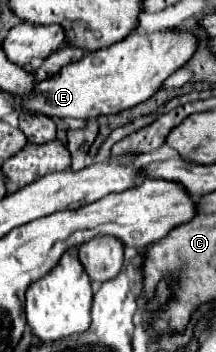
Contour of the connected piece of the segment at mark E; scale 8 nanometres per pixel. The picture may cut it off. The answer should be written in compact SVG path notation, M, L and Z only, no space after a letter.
M160 30L152 34L130 34L124 40L90 52L82 60L64 66L50 80L34 84L30 96L20 96L22 110L32 116L48 118L82 118L92 120L98 116L118 114L148 100L162 82L182 68L196 50L196 38L188 32Z

